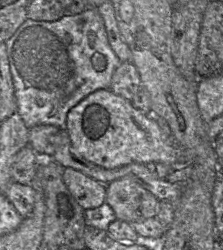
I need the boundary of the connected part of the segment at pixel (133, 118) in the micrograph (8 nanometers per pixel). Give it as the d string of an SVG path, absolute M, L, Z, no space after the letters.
M110 89L97 90L73 107L67 114L65 129L76 152L105 169L131 163L164 163L171 167L193 165L193 151L166 141L157 119L143 114L133 107L131 101Z

